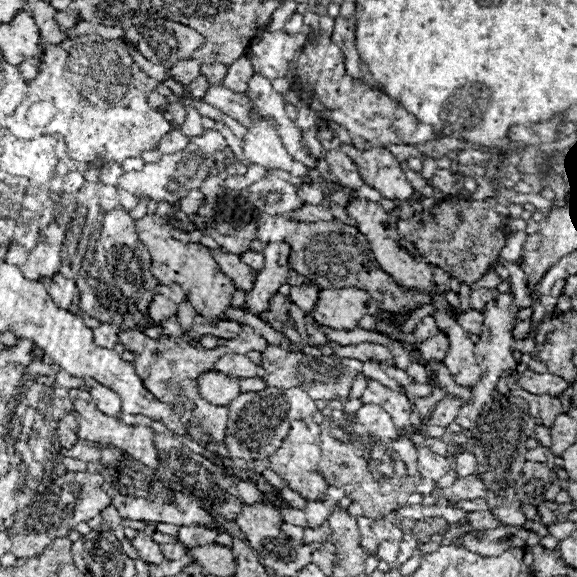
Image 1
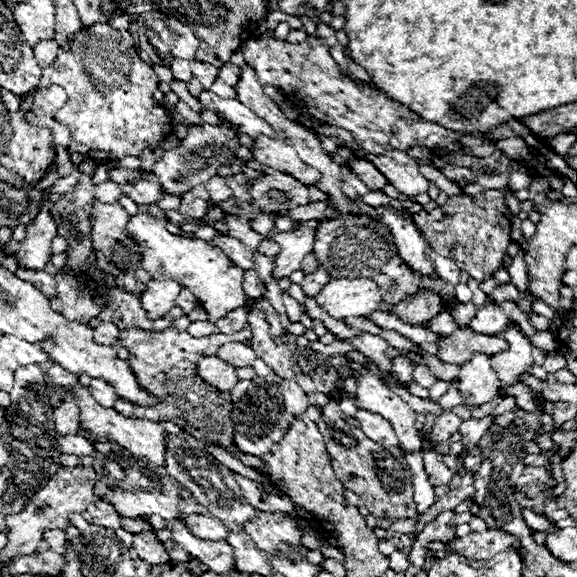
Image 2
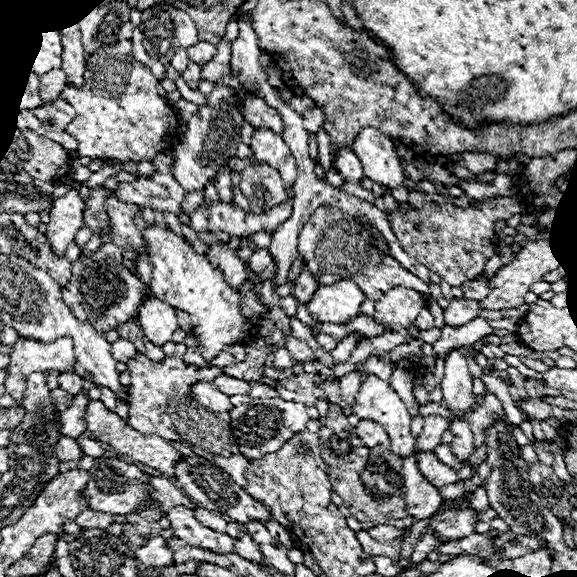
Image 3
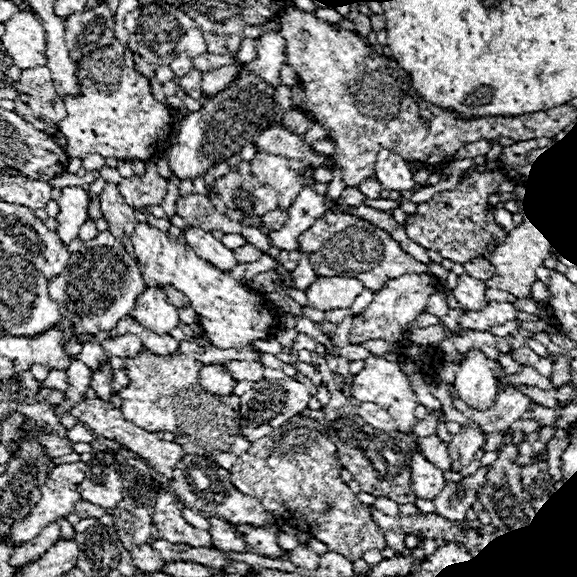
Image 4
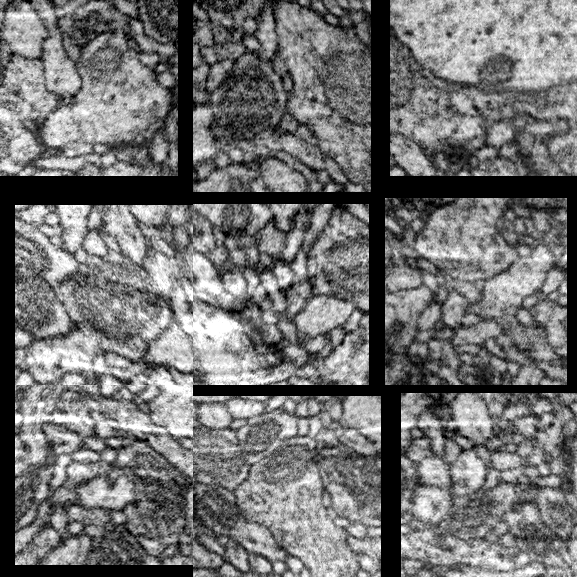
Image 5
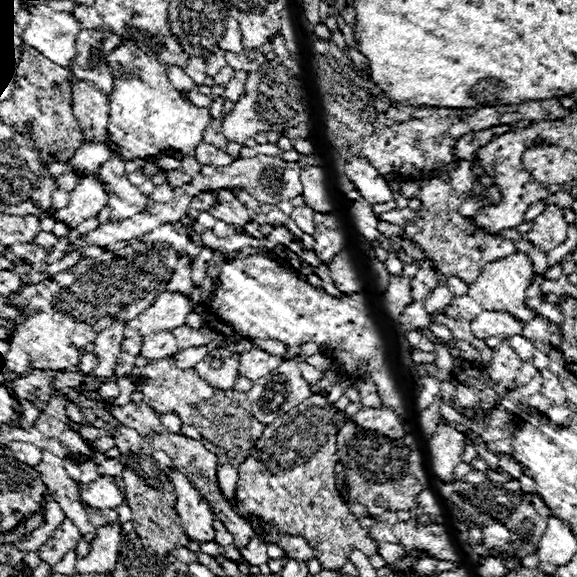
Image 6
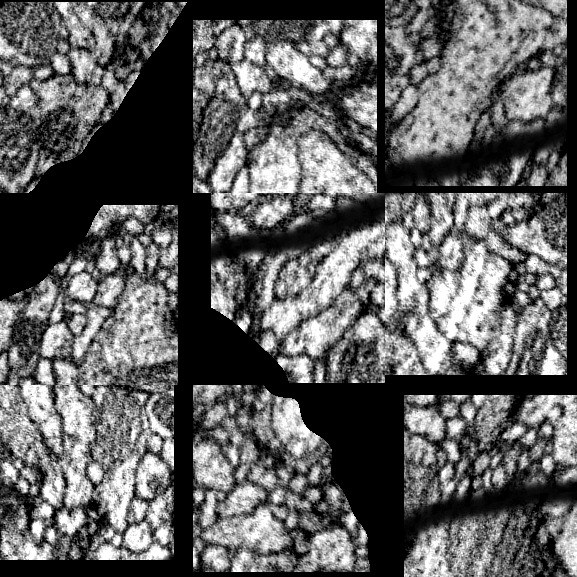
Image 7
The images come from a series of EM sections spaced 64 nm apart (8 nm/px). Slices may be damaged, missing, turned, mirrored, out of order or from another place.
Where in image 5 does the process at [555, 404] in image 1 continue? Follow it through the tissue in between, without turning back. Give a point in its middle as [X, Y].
[530, 377]

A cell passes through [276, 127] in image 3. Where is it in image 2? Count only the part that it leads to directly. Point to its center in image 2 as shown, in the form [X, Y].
[235, 111]

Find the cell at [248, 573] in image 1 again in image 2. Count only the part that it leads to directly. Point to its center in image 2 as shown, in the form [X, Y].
[250, 560]

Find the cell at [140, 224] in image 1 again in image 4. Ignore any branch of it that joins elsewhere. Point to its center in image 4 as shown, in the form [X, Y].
[232, 317]

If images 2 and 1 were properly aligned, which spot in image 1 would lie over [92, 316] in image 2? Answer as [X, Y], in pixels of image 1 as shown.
[99, 318]

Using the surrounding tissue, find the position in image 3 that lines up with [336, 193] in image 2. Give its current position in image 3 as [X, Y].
[307, 182]

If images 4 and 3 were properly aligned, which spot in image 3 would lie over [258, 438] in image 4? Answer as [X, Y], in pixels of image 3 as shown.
[258, 450]

